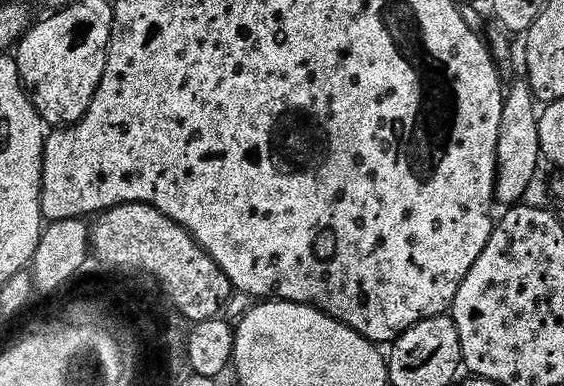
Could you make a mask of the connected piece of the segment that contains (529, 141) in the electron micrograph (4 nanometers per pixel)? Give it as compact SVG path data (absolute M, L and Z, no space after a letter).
M520 81L507 88L502 109L502 129L498 129L498 149L496 150L496 194L495 202L501 208L511 209L521 202L520 199L532 187L536 170L542 164L538 129L538 100L527 82Z

